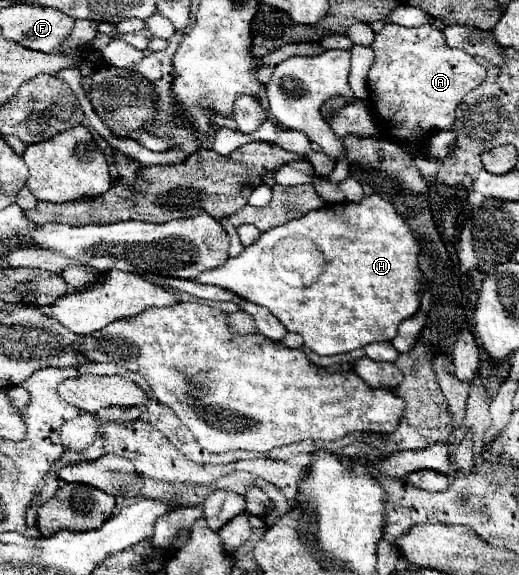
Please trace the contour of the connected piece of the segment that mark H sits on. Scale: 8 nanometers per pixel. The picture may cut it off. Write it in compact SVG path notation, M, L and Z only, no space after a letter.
M370 194L362 202L326 204L298 220L276 226L264 232L256 244L244 248L238 258L230 258L224 266L208 270L194 280L230 288L240 298L266 306L288 332L300 334L312 352L334 356L372 342L390 342L398 334L398 324L418 312L420 288L426 282L418 268L418 254L420 244L410 224L390 202Z

